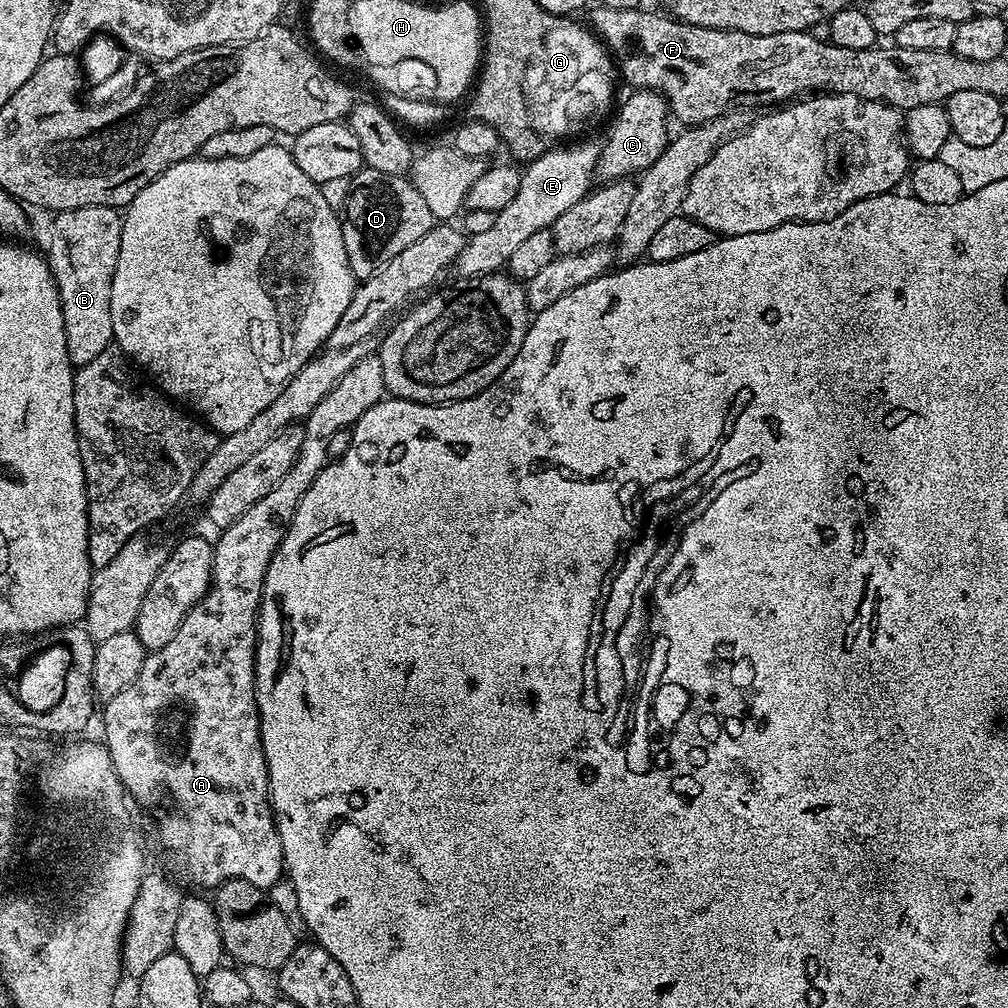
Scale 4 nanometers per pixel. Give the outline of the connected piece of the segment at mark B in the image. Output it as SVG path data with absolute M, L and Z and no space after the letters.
M82 206L78 210L55 213L52 220L52 237L48 240L46 259L52 271L54 282L60 291L62 322L66 330L66 350L73 365L79 366L98 358L102 350L113 343L112 323L110 322L110 290L114 282L114 270L118 266L118 250L122 242L121 213L106 206Z

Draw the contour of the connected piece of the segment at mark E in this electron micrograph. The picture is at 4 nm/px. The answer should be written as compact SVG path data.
M583 140L553 146L521 171L518 194L514 194L510 203L496 213L494 226L490 226L490 230L485 230L483 234L467 237L454 265L457 277L489 276L491 272L501 271L507 265L510 254L518 250L521 242L538 234L538 230L551 229L555 220L562 217L570 206L588 195L596 173L601 145L592 140Z

